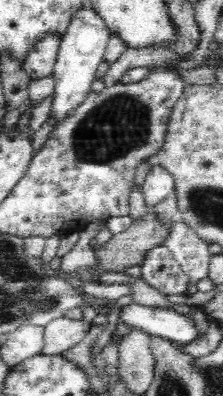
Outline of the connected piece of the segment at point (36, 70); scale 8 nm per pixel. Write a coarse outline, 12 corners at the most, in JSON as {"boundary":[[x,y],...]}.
{"boundary":[[46,32],[23,55],[34,81],[52,76],[61,37]]}

